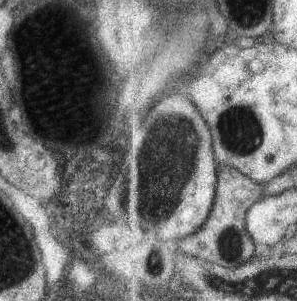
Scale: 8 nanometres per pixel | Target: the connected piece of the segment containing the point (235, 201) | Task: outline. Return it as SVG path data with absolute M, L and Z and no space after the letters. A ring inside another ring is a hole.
M221 164L219 178L219 192L217 202L207 224L197 232L183 240L179 240L179 248L184 254L192 255L204 261L219 263L227 268L237 268L247 264L257 254L257 242L251 238L247 228L249 210L261 199L265 198L265 188L268 184L259 184L229 164Z

